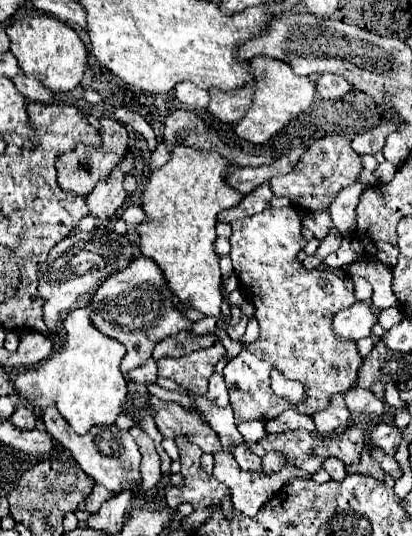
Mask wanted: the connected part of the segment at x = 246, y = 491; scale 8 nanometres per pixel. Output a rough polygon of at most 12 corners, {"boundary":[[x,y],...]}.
{"boundary":[[231,451],[215,455],[213,475],[231,489],[235,511],[247,517],[281,489],[305,477],[283,467],[273,477],[241,471]]}

